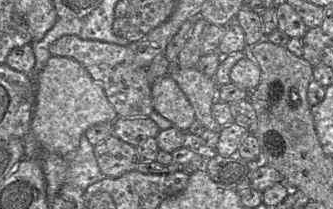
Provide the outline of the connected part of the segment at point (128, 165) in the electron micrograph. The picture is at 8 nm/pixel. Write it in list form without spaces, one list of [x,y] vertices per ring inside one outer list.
[[[113,135],[94,146],[94,155],[101,172],[109,178],[136,170],[140,163],[136,147]]]

